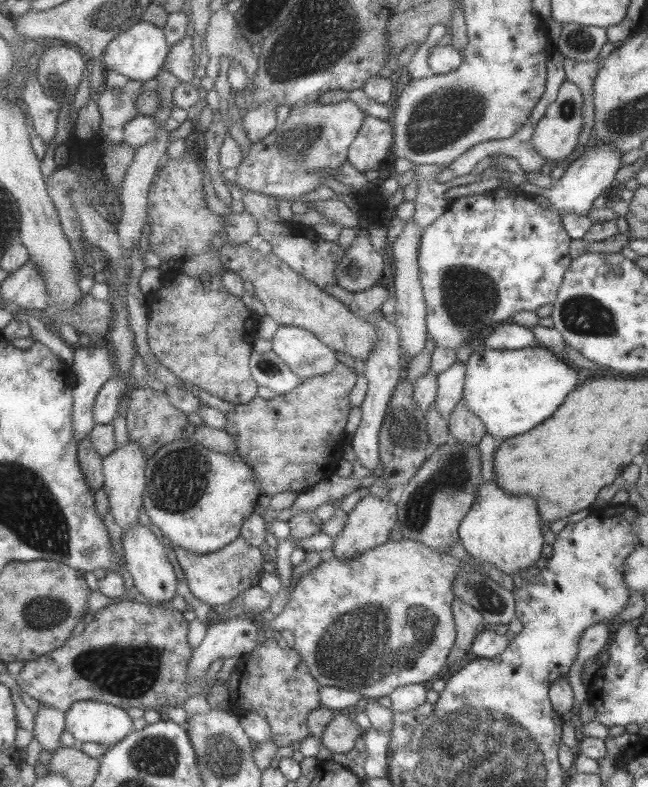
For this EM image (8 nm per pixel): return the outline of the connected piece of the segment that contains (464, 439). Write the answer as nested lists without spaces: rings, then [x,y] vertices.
[[[463,398],[459,399],[453,412],[449,414],[447,422],[448,433],[451,433],[459,444],[475,446],[479,444],[481,438],[486,433],[483,424],[479,422],[477,416],[473,416],[473,414],[465,408]]]

